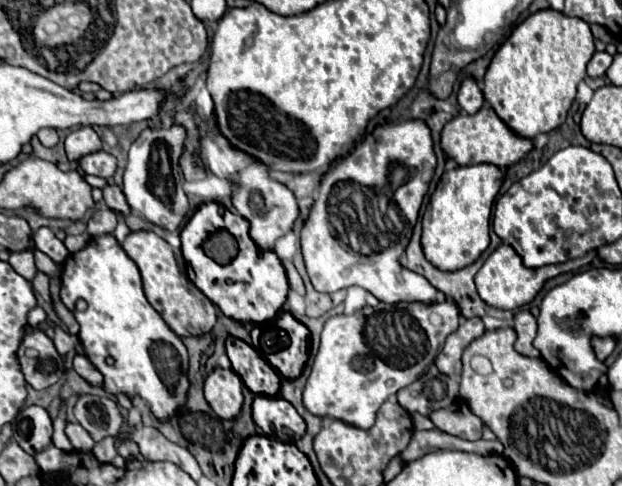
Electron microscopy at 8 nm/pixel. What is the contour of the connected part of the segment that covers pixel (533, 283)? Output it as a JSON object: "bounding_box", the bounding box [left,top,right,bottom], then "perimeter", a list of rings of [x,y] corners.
{"bounding_box":[475,244,597,310],"perimeter":[[[501,244],[485,260],[485,264],[481,266],[481,270],[475,274],[477,294],[481,296],[481,300],[485,304],[489,304],[493,308],[499,308],[499,310],[515,310],[515,308],[521,308],[521,306],[529,304],[537,296],[537,292],[543,288],[545,280],[555,278],[557,274],[563,274],[563,272],[579,272],[579,270],[587,268],[587,264],[591,264],[595,256],[597,256],[595,252],[589,252],[583,258],[577,258],[577,260],[569,260],[569,262],[553,264],[553,266],[543,266],[543,272],[541,272],[541,270],[529,270],[529,268],[521,266],[521,258],[517,258],[515,250],[511,246],[507,246],[507,244]]]}

